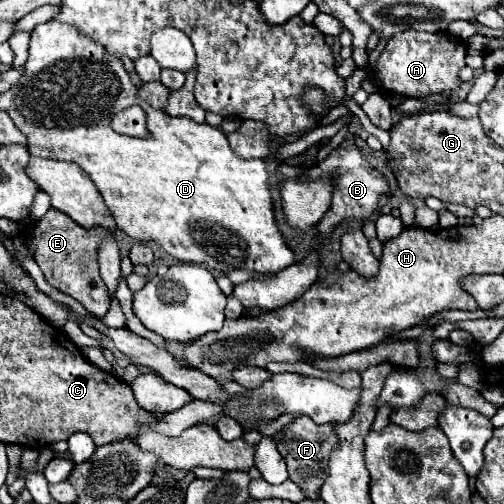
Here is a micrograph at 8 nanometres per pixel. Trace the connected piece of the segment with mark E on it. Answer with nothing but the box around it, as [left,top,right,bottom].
[22,208,110,316]

